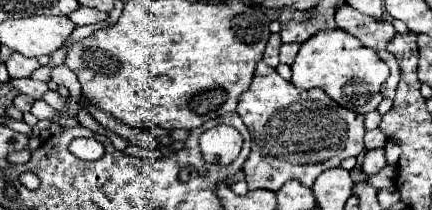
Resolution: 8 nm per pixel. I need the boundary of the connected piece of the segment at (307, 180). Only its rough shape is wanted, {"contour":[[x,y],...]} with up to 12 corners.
{"contour":[[257,64],[237,114],[249,190],[359,156],[365,126]]}

